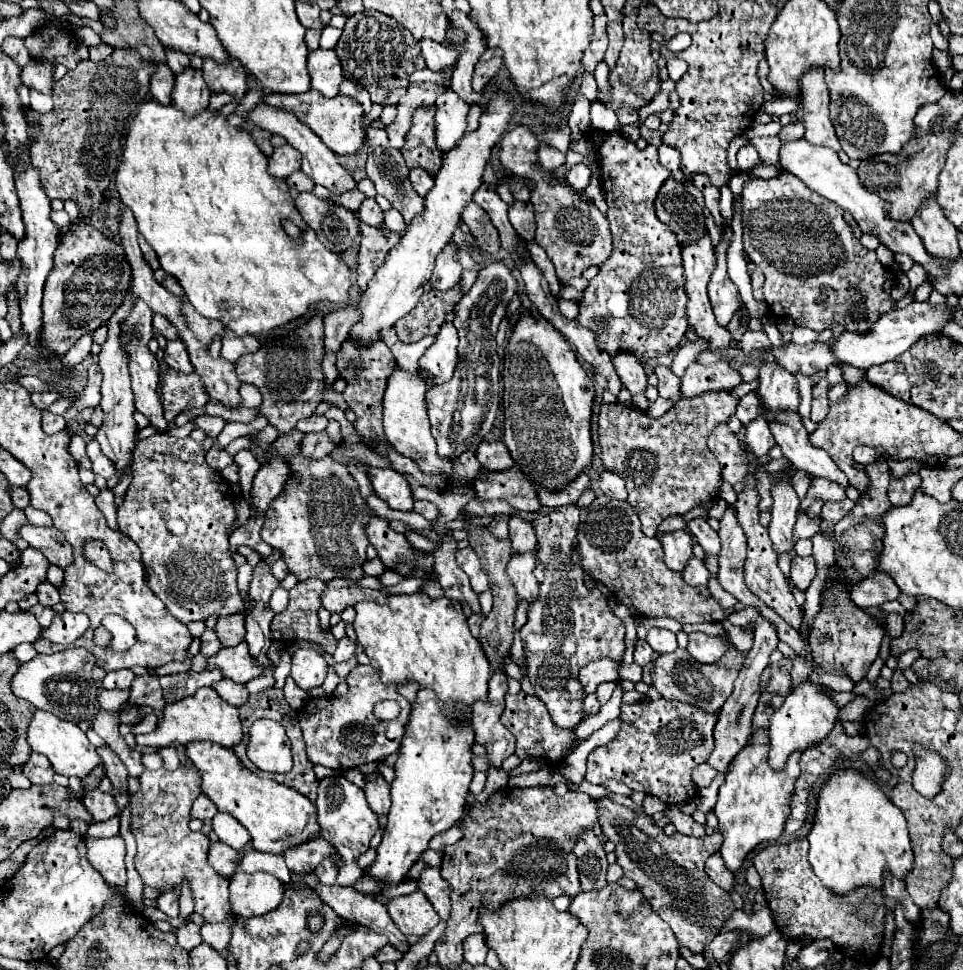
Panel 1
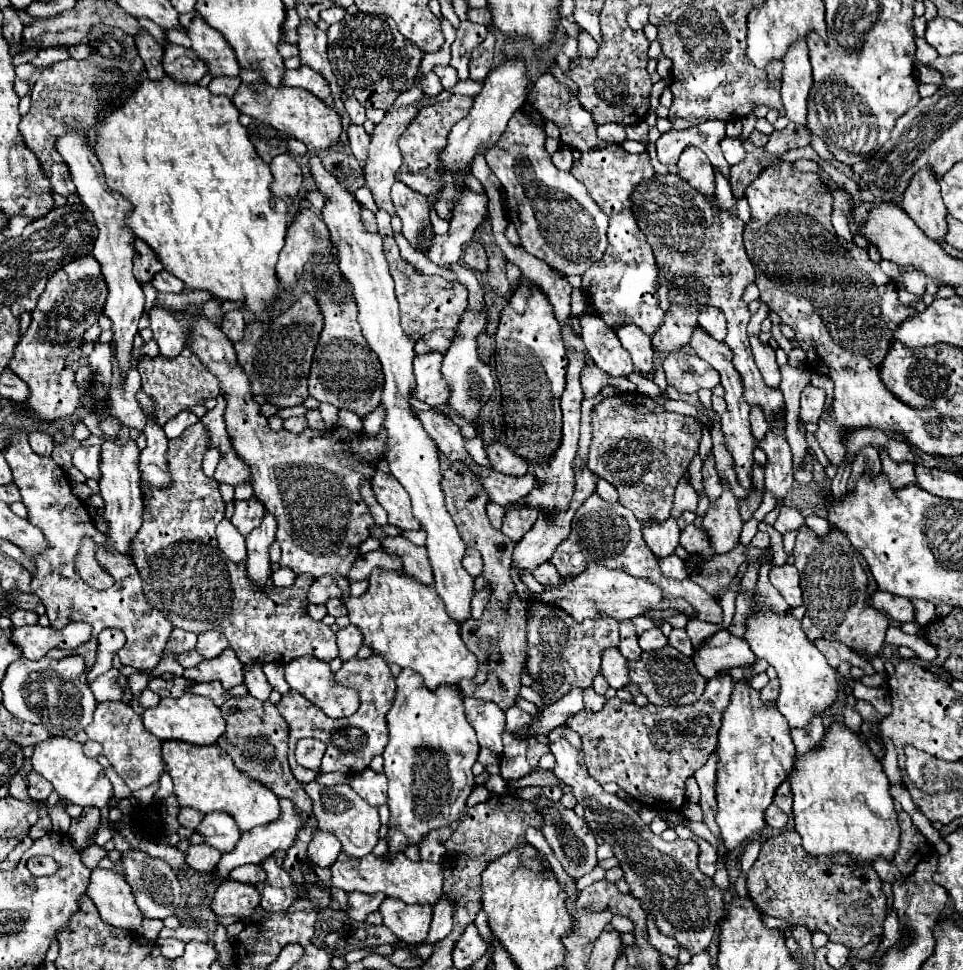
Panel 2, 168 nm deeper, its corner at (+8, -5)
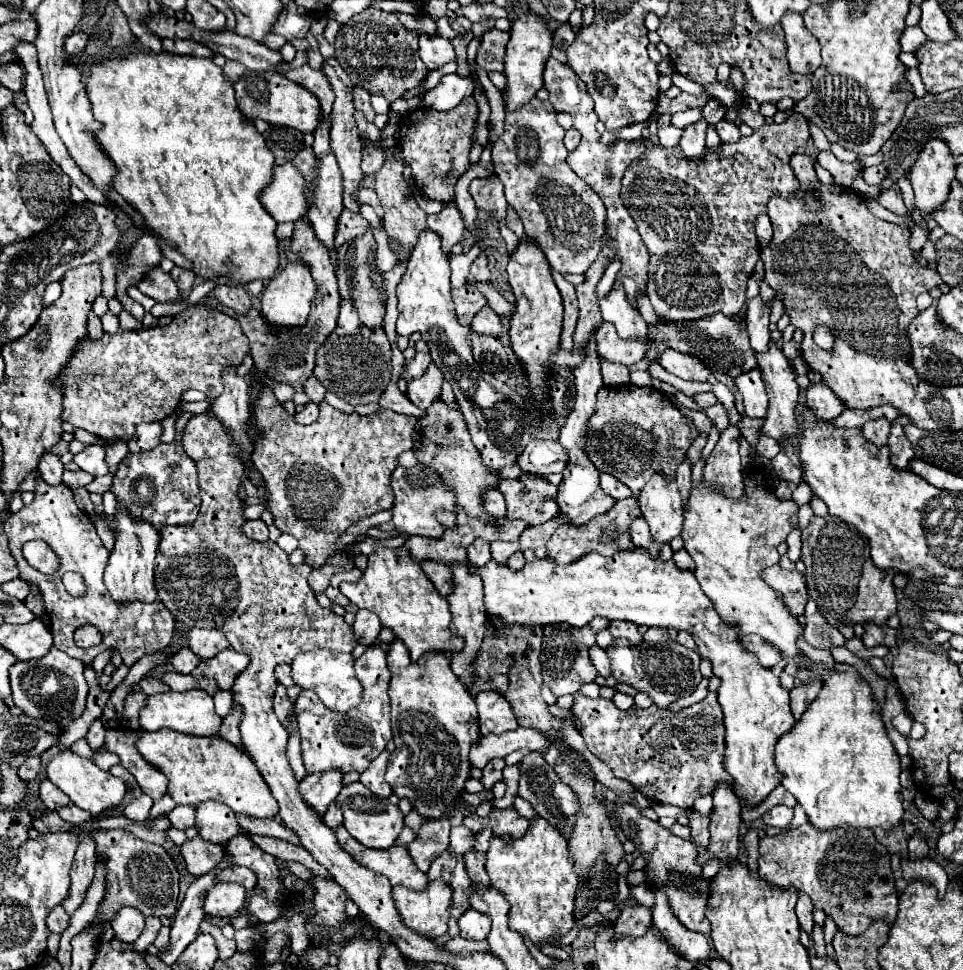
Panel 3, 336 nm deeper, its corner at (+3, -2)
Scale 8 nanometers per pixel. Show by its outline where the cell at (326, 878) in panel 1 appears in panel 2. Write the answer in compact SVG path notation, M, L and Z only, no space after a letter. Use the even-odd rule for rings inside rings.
M315 828L315 838L311 838L311 846L307 848L307 856L313 864L331 868L335 858L339 856L339 850L341 850L341 842L335 838L335 834Z

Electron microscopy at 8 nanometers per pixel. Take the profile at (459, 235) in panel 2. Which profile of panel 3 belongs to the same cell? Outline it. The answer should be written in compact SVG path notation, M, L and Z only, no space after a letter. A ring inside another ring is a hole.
M496 175L484 177L484 179L474 179L468 187L472 199L476 201L478 211L486 211L492 217L498 217L502 221L506 217L508 201L504 199L504 185Z

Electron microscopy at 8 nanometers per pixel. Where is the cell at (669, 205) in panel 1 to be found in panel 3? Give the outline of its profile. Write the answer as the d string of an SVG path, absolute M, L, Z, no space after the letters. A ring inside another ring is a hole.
M792 115L780 125L764 125L750 137L740 137L740 143L724 143L720 151L708 149L704 153L704 159L684 159L684 155L680 155L680 147L676 151L664 151L664 147L658 145L630 163L622 179L620 199L636 221L642 241L650 251L648 299L660 321L686 323L706 317L706 313L722 311L734 323L744 323L746 283L760 259L754 219L760 211L766 209L766 203L774 195L774 189L782 197L798 191L800 185L796 183L788 163L798 147L806 147L808 141L808 121L802 115Z

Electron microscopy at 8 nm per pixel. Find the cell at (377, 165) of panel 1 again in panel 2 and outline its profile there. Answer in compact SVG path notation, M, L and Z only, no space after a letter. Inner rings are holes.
M351 124L349 126L349 146L355 154L355 158L359 160L359 164L363 166L365 160L367 160L367 148L369 148L369 134L363 130L363 126L357 126L357 124Z

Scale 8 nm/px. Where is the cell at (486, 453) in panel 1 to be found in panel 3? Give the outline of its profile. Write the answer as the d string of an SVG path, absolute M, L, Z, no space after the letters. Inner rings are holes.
M532 439L528 447L518 455L518 465L526 473L546 475L546 473L562 473L568 455L558 441L550 439Z

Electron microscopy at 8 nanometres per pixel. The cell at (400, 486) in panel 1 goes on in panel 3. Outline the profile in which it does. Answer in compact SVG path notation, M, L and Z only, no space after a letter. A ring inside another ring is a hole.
M420 463L410 469L396 467L396 471L390 477L390 485L394 491L392 521L398 531L406 535L422 535L422 537L440 537L444 533L444 527L436 523L432 513L440 507L448 507L448 511L454 511L456 499L454 499L454 491L450 491L448 487L444 487L444 483L440 483L440 475L436 475L436 471Z

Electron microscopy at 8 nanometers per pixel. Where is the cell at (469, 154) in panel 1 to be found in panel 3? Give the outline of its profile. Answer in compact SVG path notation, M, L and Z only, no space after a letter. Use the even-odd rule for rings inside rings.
M524 13L510 29L510 41L504 57L504 75L506 75L506 89L502 91L506 111L516 111L526 105L536 91L542 87L542 71L544 63L550 59L552 49L552 33L546 29L546 21L536 13Z

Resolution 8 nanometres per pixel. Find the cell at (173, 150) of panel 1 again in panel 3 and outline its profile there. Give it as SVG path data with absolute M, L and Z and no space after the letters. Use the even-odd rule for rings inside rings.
M136 51L126 55L124 59L112 59L104 65L94 65L88 85L88 99L92 103L94 119L100 121L104 127L96 133L96 139L100 139L104 151L112 155L112 161L116 167L120 167L120 175L116 177L114 189L124 197L124 201L138 211L144 217L146 227L150 231L164 239L168 245L172 245L180 255L184 255L188 261L192 261L192 271L198 277L218 277L226 279L234 285L244 285L254 279L272 279L278 271L278 245L276 239L276 219L268 215L264 205L260 203L260 193L272 183L274 175L274 155L268 151L264 137L256 131L254 123L242 115L242 111L236 105L234 99L234 87L232 83L222 75L222 69L212 63L212 59L200 59L200 57L188 57L188 55L168 55L162 51L160 55L152 55L152 51Z

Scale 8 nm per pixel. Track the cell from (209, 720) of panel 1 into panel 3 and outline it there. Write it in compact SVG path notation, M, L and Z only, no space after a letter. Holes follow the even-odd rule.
M186 691L186 693L158 693L148 697L146 707L140 713L140 727L144 731L158 731L158 729L172 729L186 735L198 735L198 737L214 737L218 735L222 717L214 711L214 701L206 691Z

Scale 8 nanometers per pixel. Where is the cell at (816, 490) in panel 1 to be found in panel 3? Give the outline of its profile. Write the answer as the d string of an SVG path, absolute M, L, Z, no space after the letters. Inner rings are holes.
M744 471L744 483L746 495L740 501L726 499L704 481L692 487L684 511L684 549L694 559L694 575L722 621L736 627L740 635L760 635L780 651L786 663L796 663L802 669L806 657L798 647L798 637L804 633L804 625L788 611L788 607L784 607L776 591L760 577L762 569L778 563L780 555L776 547L786 541L792 531L790 517L794 517L799 508L794 501L780 501L768 493L762 475Z

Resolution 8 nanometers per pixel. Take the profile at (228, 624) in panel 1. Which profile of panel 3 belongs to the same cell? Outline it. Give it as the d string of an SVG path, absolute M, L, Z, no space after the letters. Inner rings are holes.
M192 629L190 631L190 649L200 659L210 659L228 647L230 647L228 639L216 629Z

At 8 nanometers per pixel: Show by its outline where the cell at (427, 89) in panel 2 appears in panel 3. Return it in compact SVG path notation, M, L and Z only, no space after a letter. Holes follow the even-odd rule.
M420 35L420 59L428 67L428 71L436 71L444 67L448 61L454 61L454 47L448 39L438 35Z

